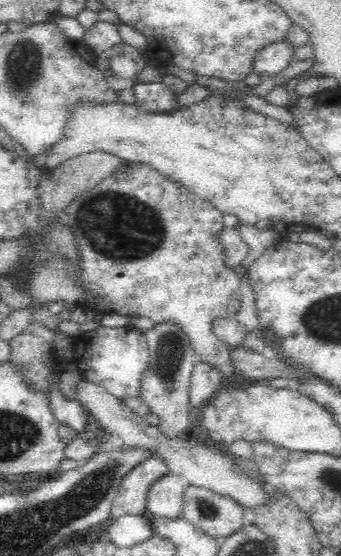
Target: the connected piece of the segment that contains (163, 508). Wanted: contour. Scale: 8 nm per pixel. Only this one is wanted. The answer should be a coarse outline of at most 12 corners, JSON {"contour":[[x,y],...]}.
{"contour":[[160,477],[150,488],[146,509],[176,518],[183,509],[185,483]]}

